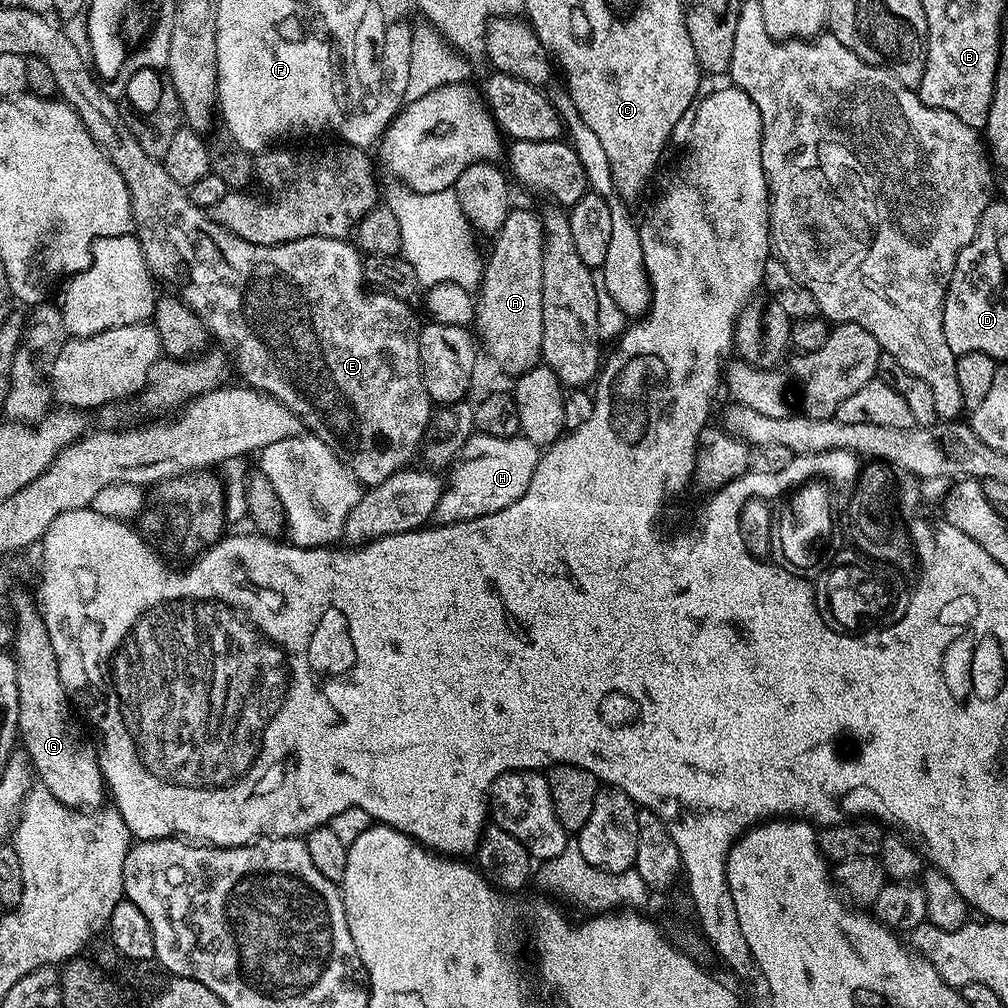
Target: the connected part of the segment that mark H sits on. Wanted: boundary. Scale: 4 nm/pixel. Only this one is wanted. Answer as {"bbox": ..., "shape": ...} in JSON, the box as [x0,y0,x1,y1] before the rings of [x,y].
{"bbox":[435,434,541,524],"shape":[[[474,434],[464,443],[464,448],[451,469],[453,472],[446,476],[448,485],[436,507],[435,523],[457,524],[506,510],[506,506],[518,502],[518,498],[526,494],[526,486],[530,486],[530,478],[534,478],[534,470],[541,455],[538,445],[522,435],[490,438]]]}

